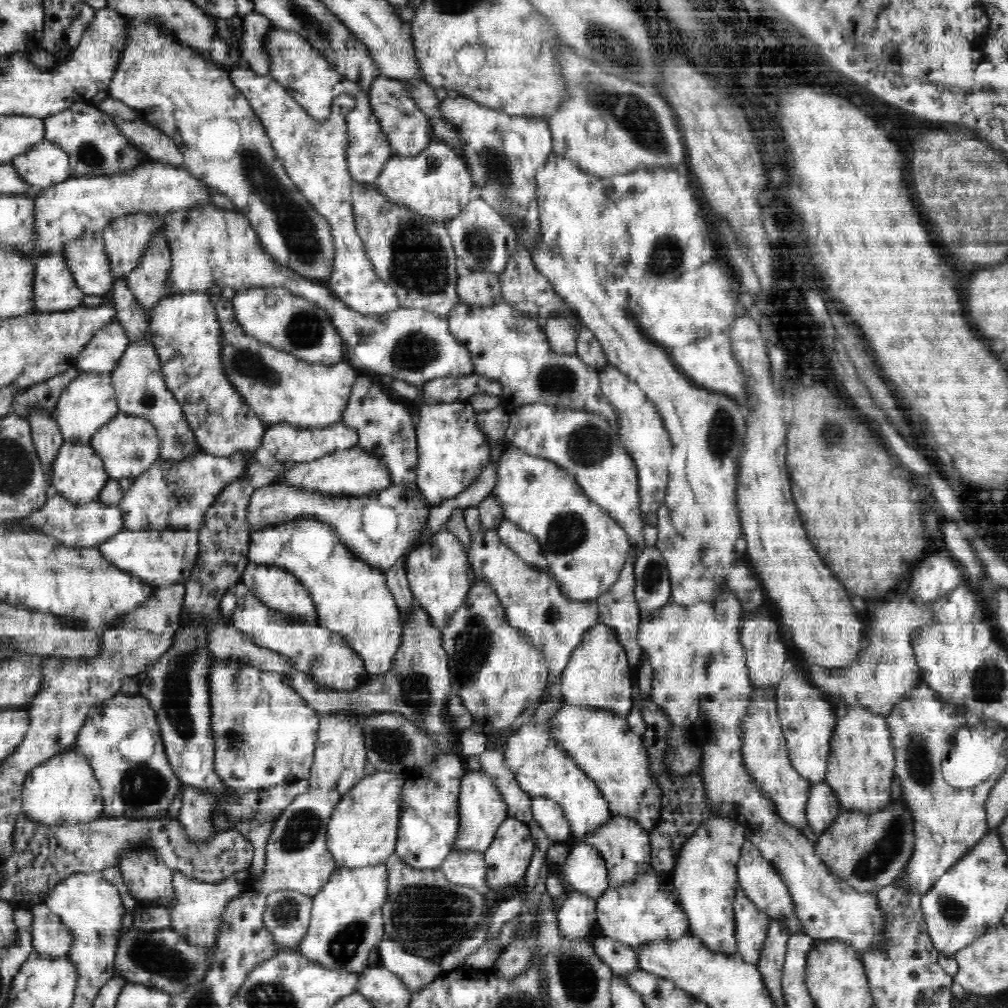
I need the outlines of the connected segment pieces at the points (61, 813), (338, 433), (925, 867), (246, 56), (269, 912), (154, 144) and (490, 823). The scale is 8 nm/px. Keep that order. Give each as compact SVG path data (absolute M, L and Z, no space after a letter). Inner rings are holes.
M74 749L58 753L32 769L23 785L23 815L40 825L60 826L92 822L104 816L99 782L86 756Z
M342 421L334 426L322 428L294 427L290 423L269 425L262 440L262 446L270 452L278 462L294 464L298 462L312 462L322 456L358 448L358 434Z
M922 680L916 688L906 693L904 700L897 702L886 716L895 756L894 774L902 785L900 798L912 813L915 834L914 852L896 879L902 889L913 890L922 895L989 833L989 822L982 802L987 801L989 792L1007 767L1005 727L1000 726L999 722L988 721L974 713L966 714L962 706L946 706L934 694L937 693ZM962 728L974 734L964 738L968 740L966 746L964 742L956 742L958 732ZM980 736L984 736L984 740L978 740ZM952 752L954 758L996 756L1000 764L988 780L982 780L972 788L964 788L968 792L962 792L944 782L942 764L946 762L946 758L952 756ZM966 752L970 752L970 756L964 756Z
M253 11L244 17L240 51L242 64L259 76L270 74L270 61L263 47L263 38L270 30L270 20Z
M277 890L267 895L264 926L277 946L296 949L306 938L311 922L312 897L297 890Z
M112 116L118 129L132 140L133 144L140 146L140 151L144 152L151 160L170 164L178 167L182 166L182 151L176 146L175 141L159 128L144 122L142 119L124 120L119 116Z
M471 771L461 780L459 794L459 829L455 838L455 848L459 851L484 853L492 845L498 827L508 817L507 804L495 789L494 781L482 771Z

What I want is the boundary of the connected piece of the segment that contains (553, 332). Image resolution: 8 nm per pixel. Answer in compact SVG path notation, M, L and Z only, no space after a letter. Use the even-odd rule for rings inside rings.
M562 312L562 314L550 314L546 320L545 333L547 341L558 356L572 355L577 350L577 319Z

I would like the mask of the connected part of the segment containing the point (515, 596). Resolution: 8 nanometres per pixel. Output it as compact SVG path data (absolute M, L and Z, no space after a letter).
M485 529L483 535L473 537L467 555L475 578L486 581L494 590L499 604L506 611L508 624L520 629L525 637L544 653L549 666L549 698L562 700L561 678L570 662L570 656L585 638L586 630L598 623L596 599L584 602L570 601L562 594L555 578L546 571L540 571L539 578L534 582L530 581L533 570L539 571L539 568L531 567L514 549L503 543L496 529Z

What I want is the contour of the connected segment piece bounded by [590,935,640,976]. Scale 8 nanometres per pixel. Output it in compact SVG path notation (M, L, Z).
M603 935L595 936L590 944L615 975L626 976L640 970L639 958L634 948Z

